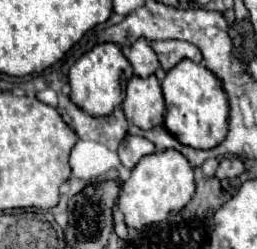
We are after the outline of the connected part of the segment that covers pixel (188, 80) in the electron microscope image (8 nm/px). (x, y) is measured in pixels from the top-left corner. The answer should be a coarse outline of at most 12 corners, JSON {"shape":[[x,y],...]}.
{"shape":[[182,59],[164,81],[166,129],[194,149],[228,135],[222,81]]}

